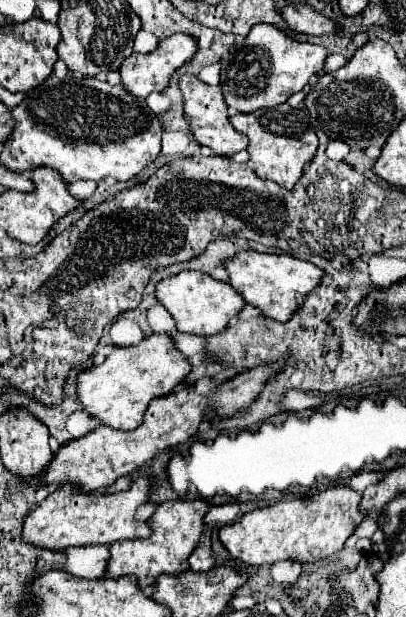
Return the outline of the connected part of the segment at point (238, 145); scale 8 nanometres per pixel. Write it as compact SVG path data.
M182 74L180 80L180 90L184 94L184 114L190 120L190 130L194 134L194 138L202 144L212 148L214 154L218 156L232 156L234 152L240 152L248 146L248 138L240 132L234 130L234 126L228 120L228 106L224 104L222 98L222 90L218 86L208 86L202 80L198 80L194 74Z

